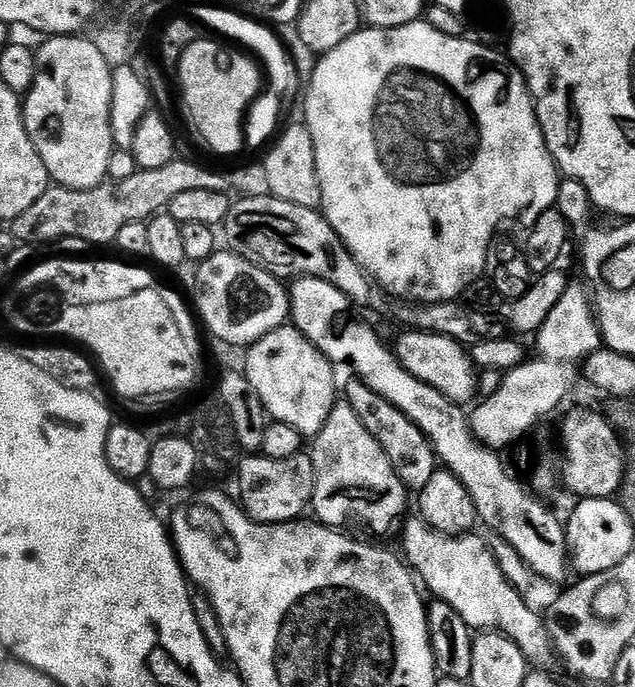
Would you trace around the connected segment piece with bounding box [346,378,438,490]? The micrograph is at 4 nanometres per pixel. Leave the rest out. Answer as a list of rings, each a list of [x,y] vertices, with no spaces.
[[[352,378],[349,382],[346,402],[352,407],[354,414],[358,414],[358,422],[362,422],[362,426],[366,426],[370,434],[374,434],[378,446],[382,446],[386,458],[396,467],[398,478],[404,483],[405,488],[424,488],[426,482],[430,482],[430,478],[438,471],[438,461],[436,451],[428,443],[419,426],[406,414],[402,414],[402,410],[386,402],[386,398],[374,394],[374,390],[370,390],[370,386],[366,386],[359,378]]]

